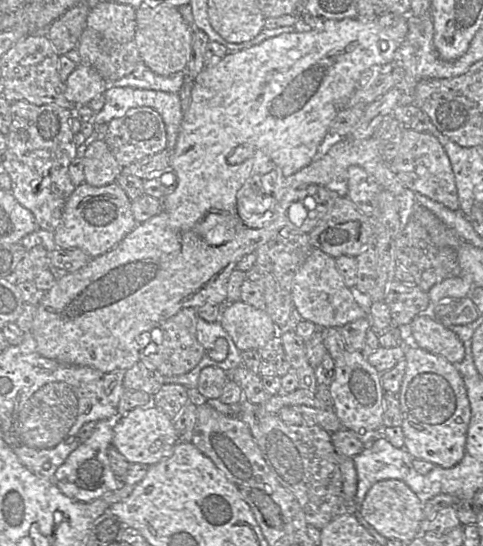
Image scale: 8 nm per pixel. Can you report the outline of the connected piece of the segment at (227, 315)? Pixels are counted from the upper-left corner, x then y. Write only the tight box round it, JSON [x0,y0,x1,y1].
[219,300,279,352]

